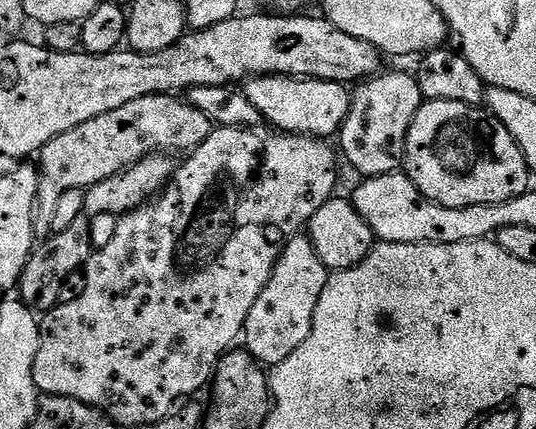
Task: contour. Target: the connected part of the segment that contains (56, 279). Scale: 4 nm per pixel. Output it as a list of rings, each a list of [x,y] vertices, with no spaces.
[[[85,214],[74,218],[74,222],[70,222],[70,226],[66,226],[66,230],[52,232],[33,251],[20,275],[20,283],[18,285],[18,299],[20,303],[31,308],[37,314],[47,314],[49,310],[55,308],[60,303],[62,282],[66,282],[66,278],[70,278],[70,274],[81,271],[92,257],[94,249],[90,242],[91,225],[91,215]]]

